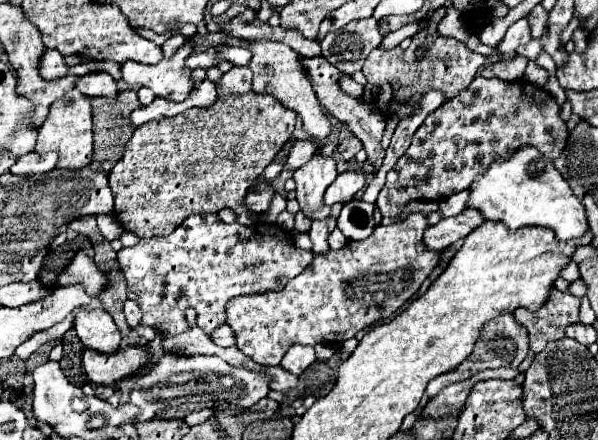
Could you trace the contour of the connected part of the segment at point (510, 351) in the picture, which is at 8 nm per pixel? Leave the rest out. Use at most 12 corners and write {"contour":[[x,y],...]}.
{"contour":[[513,312],[489,320],[459,368],[433,378],[433,398],[447,384],[485,368],[517,368],[529,350]]}

